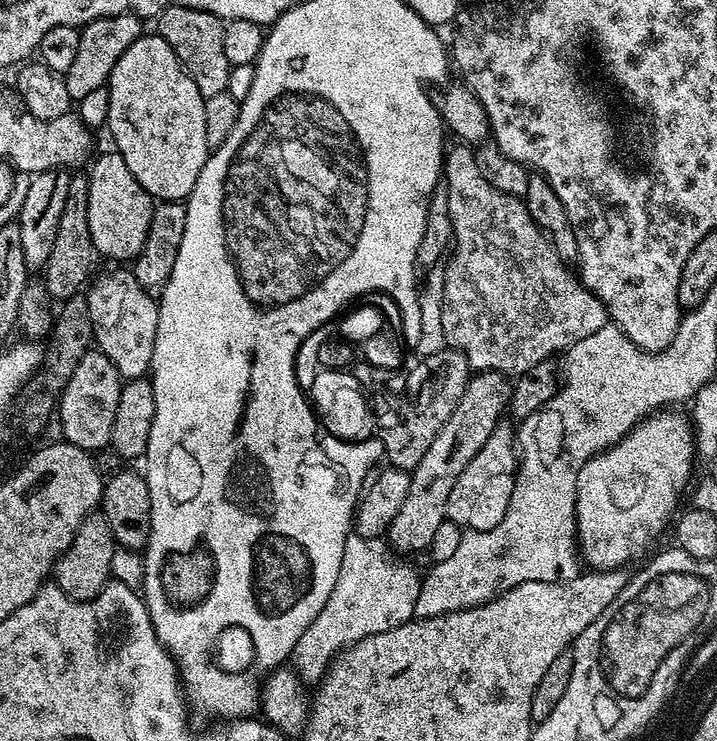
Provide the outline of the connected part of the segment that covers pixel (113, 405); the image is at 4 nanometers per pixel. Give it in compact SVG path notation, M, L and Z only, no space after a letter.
M89 350L82 362L74 370L74 374L68 379L68 384L58 397L58 416L60 412L60 428L64 431L63 439L69 444L85 450L104 450L111 445L114 434L114 413L118 411L118 398L122 387L120 371L110 362L110 358L99 350Z

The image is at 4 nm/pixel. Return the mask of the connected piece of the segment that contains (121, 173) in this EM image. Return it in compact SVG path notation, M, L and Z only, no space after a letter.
M109 150L98 156L91 161L92 172L87 173L90 238L101 257L135 261L150 230L153 197L140 185L138 178L130 174L130 166L126 166L126 158L122 158L120 152Z

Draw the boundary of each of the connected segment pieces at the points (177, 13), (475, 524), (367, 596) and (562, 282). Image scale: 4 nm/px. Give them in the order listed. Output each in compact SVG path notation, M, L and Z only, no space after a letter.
M170 6L160 13L155 24L155 31L170 46L170 50L174 50L180 65L188 71L194 86L198 86L205 98L228 91L233 65L226 58L226 45L223 41L225 21L206 10Z
M507 422L497 424L495 430L486 438L486 443L474 458L458 474L458 482L454 482L454 490L450 490L447 519L453 520L464 530L485 532L506 514L510 506L510 494L516 485L516 469L518 467L518 432Z
M348 535L334 590L330 590L326 606L318 610L318 618L306 626L306 634L298 638L290 657L301 677L319 677L344 649L367 636L394 630L416 616L421 573L395 558L398 559L383 539Z
M460 142L457 148L449 147L444 157L443 183L448 189L448 213L452 219L452 234L454 243L450 248L450 255L445 267L445 298L442 306L442 327L445 330L445 342L449 349L463 354L469 369L476 372L502 372L512 378L517 374L530 370L530 366L538 366L538 362L555 357L555 352L563 353L565 350L578 343L582 338L590 338L594 330L603 328L609 323L610 317L607 308L597 296L584 287L579 275L572 272L569 265L554 250L554 246L545 236L544 231L536 225L534 218L530 216L527 203L521 197L511 196L494 186L484 177L484 169L481 168L477 153L469 145Z

